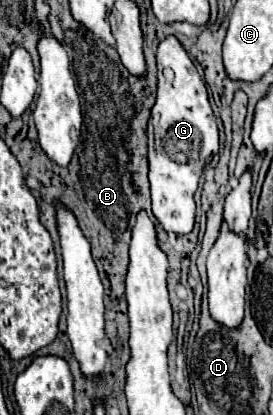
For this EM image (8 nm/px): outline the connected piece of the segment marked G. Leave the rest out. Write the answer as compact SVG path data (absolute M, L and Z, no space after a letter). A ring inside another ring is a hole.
M167 36L157 50L157 70L159 70L159 90L157 102L149 118L149 184L153 214L165 232L177 236L189 234L195 226L195 202L193 194L197 190L199 178L205 164L219 150L217 122L207 98L205 82L201 80L195 64L179 44L175 36ZM163 68L175 72L175 80L167 82L163 78Z

